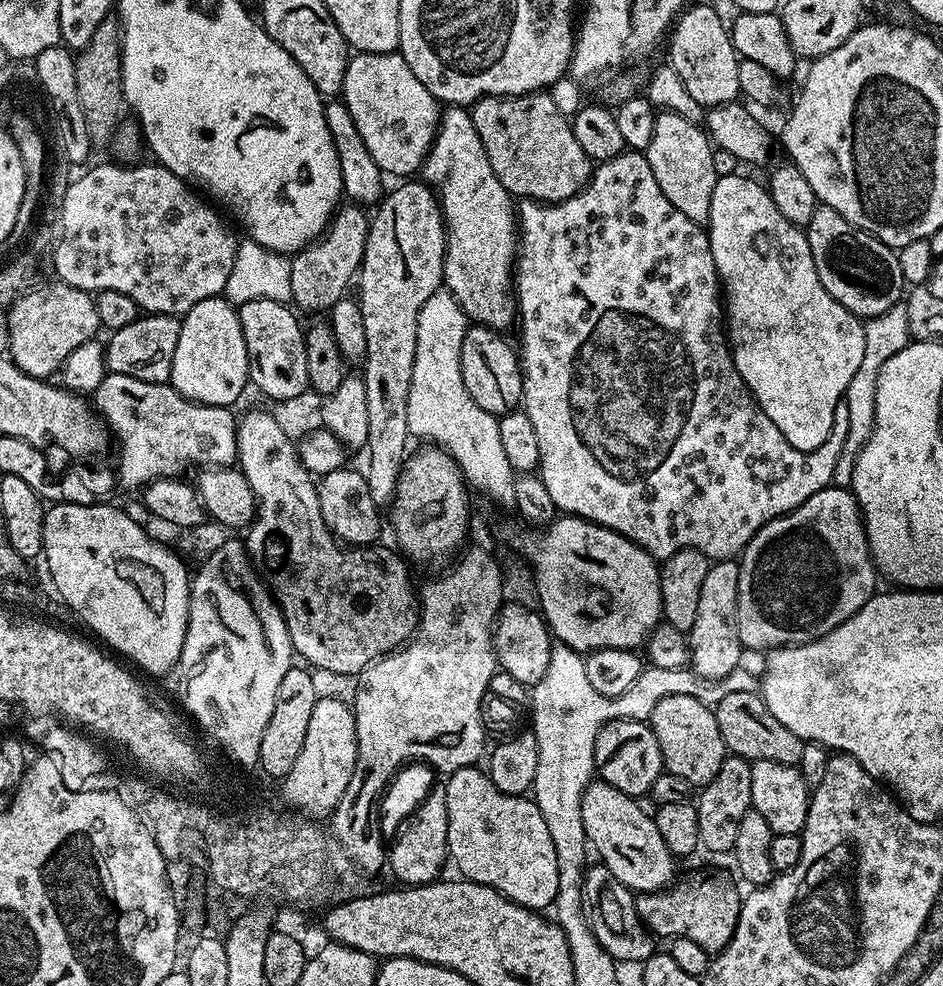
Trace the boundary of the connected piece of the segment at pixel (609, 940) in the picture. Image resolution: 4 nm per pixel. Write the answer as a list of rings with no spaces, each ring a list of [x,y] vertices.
[[[603,866],[589,867],[584,877],[584,903],[590,913],[590,923],[598,942],[612,955],[617,962],[629,960],[636,966],[643,965],[654,955],[657,955],[657,937],[648,931],[648,927],[640,921],[636,909],[636,896],[629,889],[619,884],[608,869]]]

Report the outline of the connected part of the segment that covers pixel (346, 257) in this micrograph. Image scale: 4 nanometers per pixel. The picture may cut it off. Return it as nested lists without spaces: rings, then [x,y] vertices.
[[[337,207],[328,227],[317,240],[313,240],[301,252],[297,252],[291,257],[291,303],[301,313],[303,313],[302,311],[324,312],[327,308],[334,307],[343,298],[348,283],[351,280],[353,283],[354,277],[360,271],[360,263],[366,250],[370,216],[369,213],[364,213],[367,211],[363,207],[344,207]]]

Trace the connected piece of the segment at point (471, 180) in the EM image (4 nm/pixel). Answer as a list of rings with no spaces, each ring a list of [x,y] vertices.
[[[467,107],[443,109],[440,128],[424,159],[422,176],[434,186],[444,213],[448,250],[444,254],[443,287],[460,303],[469,321],[497,330],[505,330],[511,324],[513,327],[518,320],[514,295],[518,208],[512,193],[498,182]]]

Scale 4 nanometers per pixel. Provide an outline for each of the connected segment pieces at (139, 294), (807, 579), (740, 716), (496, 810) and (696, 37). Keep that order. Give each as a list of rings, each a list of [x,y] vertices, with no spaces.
[[[116,162],[111,163],[112,164],[100,164],[97,168],[89,167],[87,170],[84,170],[89,170],[89,172],[82,173],[80,177],[77,175],[66,190],[65,200],[61,203],[61,241],[58,244],[58,250],[54,252],[53,269],[55,279],[59,281],[59,283],[69,284],[89,294],[95,294],[102,290],[118,290],[118,294],[126,294],[128,297],[134,298],[136,305],[145,313],[151,314],[157,312],[158,314],[179,316],[181,318],[194,306],[198,306],[198,302],[202,302],[211,296],[221,295],[226,286],[226,278],[230,278],[230,270],[234,267],[234,254],[236,253],[238,236],[235,236],[235,234],[224,225],[223,218],[215,212],[217,209],[213,207],[203,195],[193,191],[185,180],[178,178],[171,170],[159,162],[151,162],[152,164],[140,162],[135,166],[121,166]]]
[[[829,486],[818,490],[818,494],[810,494],[802,506],[762,526],[762,530],[758,530],[744,547],[738,560],[736,625],[740,643],[745,649],[771,650],[788,648],[792,644],[809,644],[842,626],[842,622],[862,610],[877,591],[878,573],[872,562],[864,517],[860,514],[856,495],[847,487],[836,487]]]
[[[756,692],[726,694],[726,698],[722,698],[722,702],[714,706],[714,711],[718,730],[722,730],[722,742],[731,755],[741,756],[749,762],[769,760],[799,765],[806,741],[798,738],[794,730],[782,726],[782,722],[778,722],[774,714],[770,714],[770,710],[764,705],[763,696]]]
[[[479,767],[463,768],[457,772],[451,773],[447,777],[448,784],[443,785],[446,794],[446,814],[448,815],[448,855],[451,863],[456,863],[456,868],[461,877],[466,880],[473,880],[479,884],[490,886],[494,890],[502,893],[507,900],[513,900],[515,904],[520,904],[523,908],[533,910],[548,910],[555,905],[556,895],[558,894],[558,858],[554,850],[554,838],[550,838],[550,830],[546,830],[546,818],[542,818],[542,810],[538,810],[535,799],[529,798],[527,795],[511,796],[498,790],[492,781],[489,773]]]
[[[696,4],[681,11],[671,29],[672,41],[668,44],[667,63],[678,70],[686,90],[705,110],[731,104],[741,95],[740,61],[732,44],[729,25],[708,4]]]

